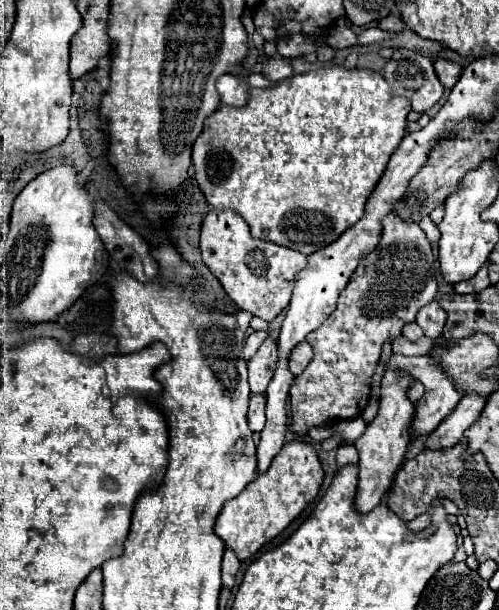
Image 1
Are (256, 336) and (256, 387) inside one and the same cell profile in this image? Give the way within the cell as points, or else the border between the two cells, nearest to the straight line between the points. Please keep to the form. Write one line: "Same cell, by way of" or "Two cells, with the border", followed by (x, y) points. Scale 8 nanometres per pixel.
Two cells, with the border (248, 360), (251, 360), (251, 357), (255, 355), (255, 353), (259, 350), (259, 347), (261, 347), (261, 345), (266, 341), (266, 338), (271, 335)

